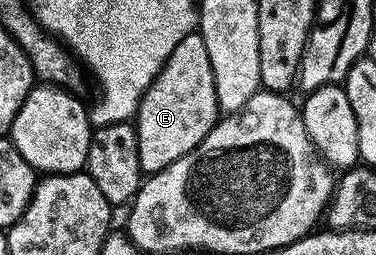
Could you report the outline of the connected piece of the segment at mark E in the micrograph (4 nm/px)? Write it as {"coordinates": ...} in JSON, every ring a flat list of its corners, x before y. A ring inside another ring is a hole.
{"coordinates":[[195,32,184,36,172,56,162,66,162,71,152,80,138,105,136,129,140,146,140,168,149,176,168,168,180,156,192,152,204,136,219,121,216,80,212,76,212,60,208,60,208,47,202,35]]}

